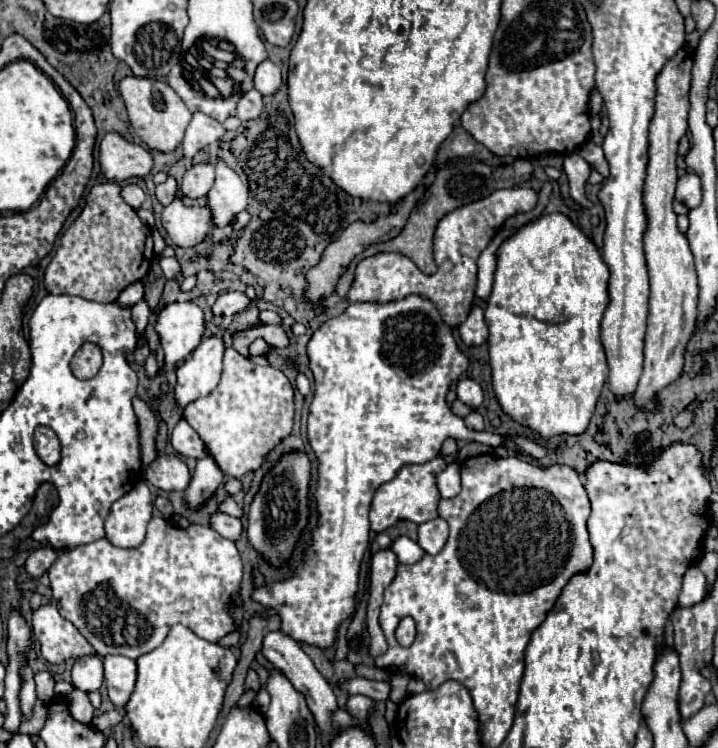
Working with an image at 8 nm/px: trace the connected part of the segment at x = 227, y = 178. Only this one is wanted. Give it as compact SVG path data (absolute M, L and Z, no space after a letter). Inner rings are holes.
M224 162L216 164L216 182L208 192L208 208L214 228L228 226L248 206L248 188Z

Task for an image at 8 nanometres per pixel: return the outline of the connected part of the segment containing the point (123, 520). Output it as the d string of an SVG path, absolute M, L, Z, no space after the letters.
M138 482L126 496L116 500L106 518L106 538L120 548L136 548L146 538L146 526L152 518L152 496L144 482Z

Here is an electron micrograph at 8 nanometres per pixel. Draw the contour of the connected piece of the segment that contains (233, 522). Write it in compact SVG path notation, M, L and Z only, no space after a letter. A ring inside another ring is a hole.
M222 512L210 514L210 528L228 540L238 540L238 536L242 534L242 522L238 518L222 514Z

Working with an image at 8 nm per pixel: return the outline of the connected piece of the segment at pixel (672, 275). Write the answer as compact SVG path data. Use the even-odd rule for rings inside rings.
M680 48L656 76L656 100L648 132L648 166L642 192L648 220L648 228L644 232L644 252L650 274L650 310L644 346L644 372L636 388L636 404L640 408L652 408L654 396L682 374L684 348L698 318L698 276L694 272L694 256L686 236L676 226L676 214L672 210L678 182L676 150L680 138L688 134L692 66L694 58L690 50Z

